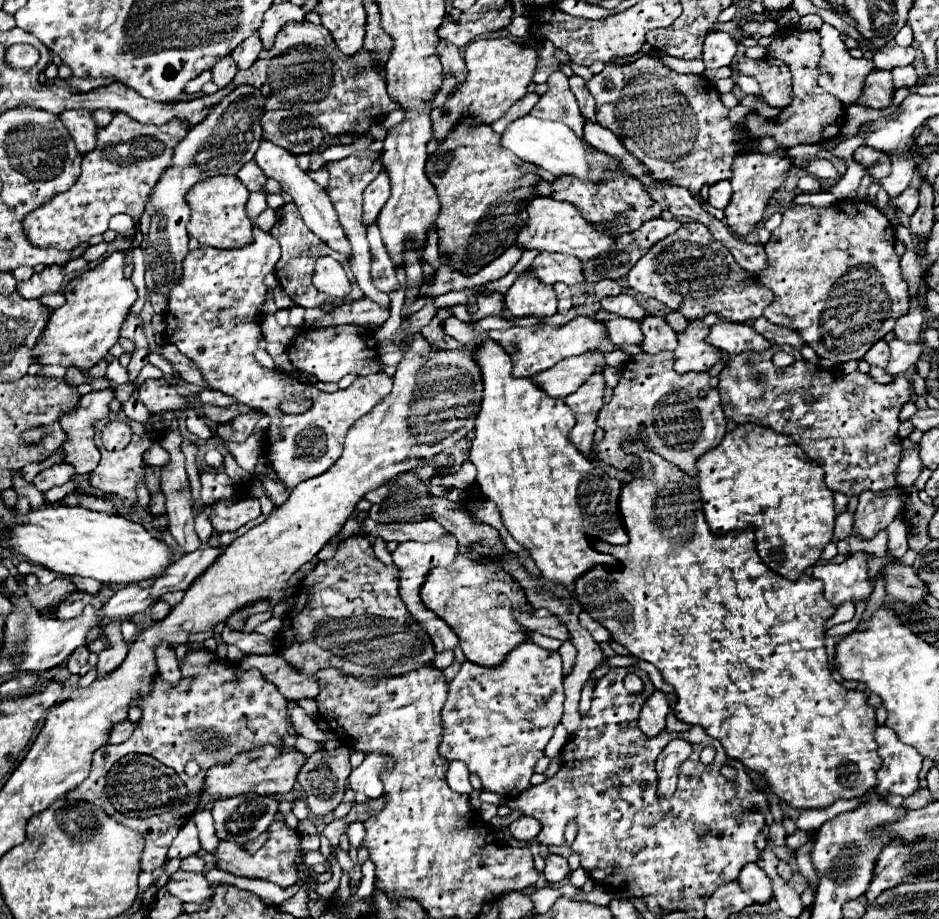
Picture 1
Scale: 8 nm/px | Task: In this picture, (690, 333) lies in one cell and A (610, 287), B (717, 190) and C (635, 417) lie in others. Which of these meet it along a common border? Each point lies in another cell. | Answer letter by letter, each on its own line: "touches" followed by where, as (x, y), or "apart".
A: apart
B: apart
C: touches (684, 373)

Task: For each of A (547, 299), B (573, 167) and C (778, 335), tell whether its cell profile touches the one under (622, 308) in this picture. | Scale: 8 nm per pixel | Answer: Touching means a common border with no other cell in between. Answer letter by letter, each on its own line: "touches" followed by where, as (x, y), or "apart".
A: apart
B: apart
C: apart

